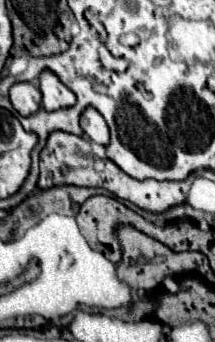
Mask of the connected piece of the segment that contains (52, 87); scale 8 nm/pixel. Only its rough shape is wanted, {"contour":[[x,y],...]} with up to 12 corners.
{"contour":[[51,71],[41,75],[45,111],[71,109],[75,95]]}

